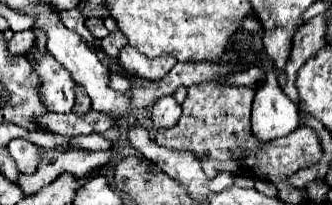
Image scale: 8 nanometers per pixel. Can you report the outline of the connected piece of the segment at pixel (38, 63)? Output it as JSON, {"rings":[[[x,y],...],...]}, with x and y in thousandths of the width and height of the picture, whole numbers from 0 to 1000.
{"rings":[[[96,239],[84,259],[102,346],[120,366],[120,463],[157,551],[211,551],[229,483],[229,415],[211,356],[145,259]]]}

